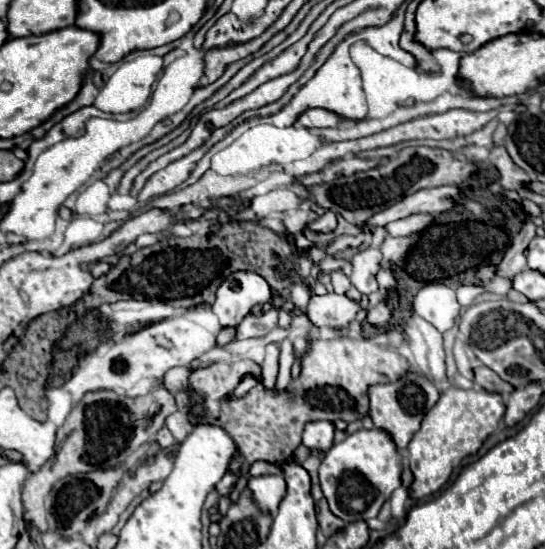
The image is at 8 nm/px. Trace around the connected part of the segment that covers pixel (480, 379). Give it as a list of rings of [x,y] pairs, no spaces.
[[[487,366],[475,368],[475,386],[487,392],[499,392],[499,394],[509,394],[515,390],[505,380],[499,380],[499,376],[495,376],[495,372],[491,372]]]

